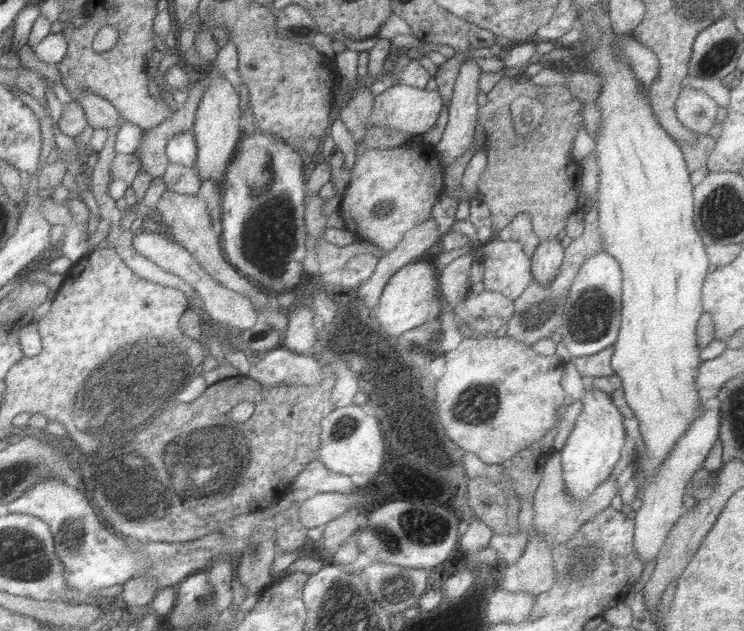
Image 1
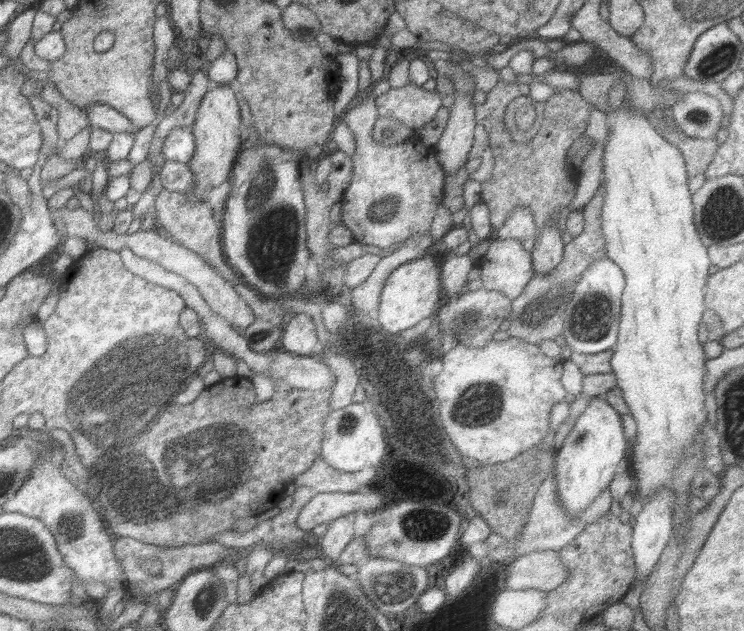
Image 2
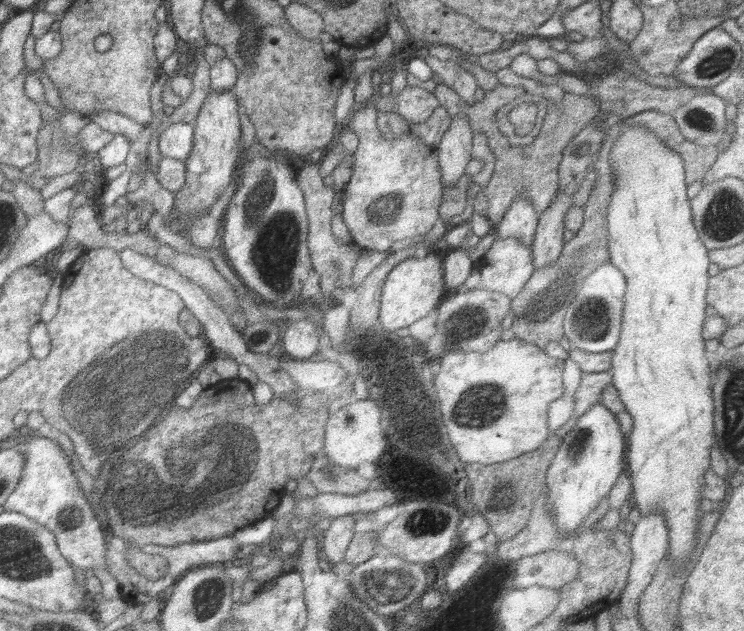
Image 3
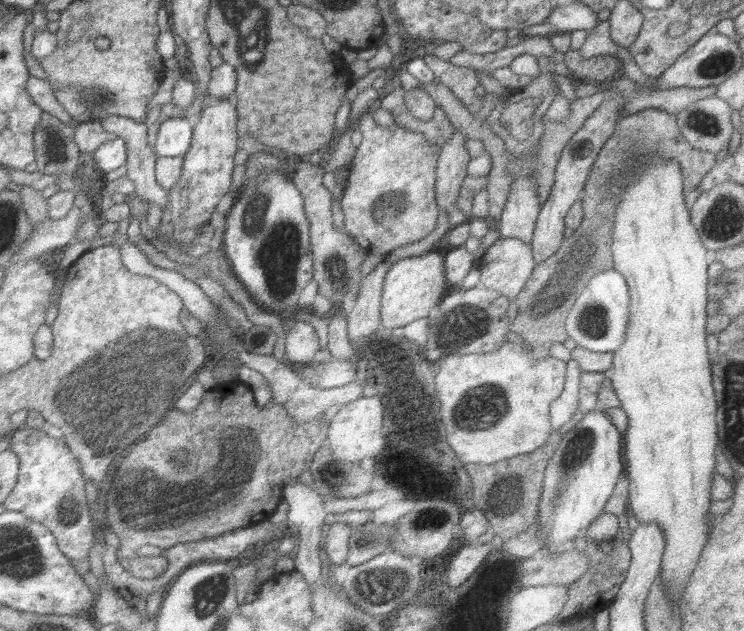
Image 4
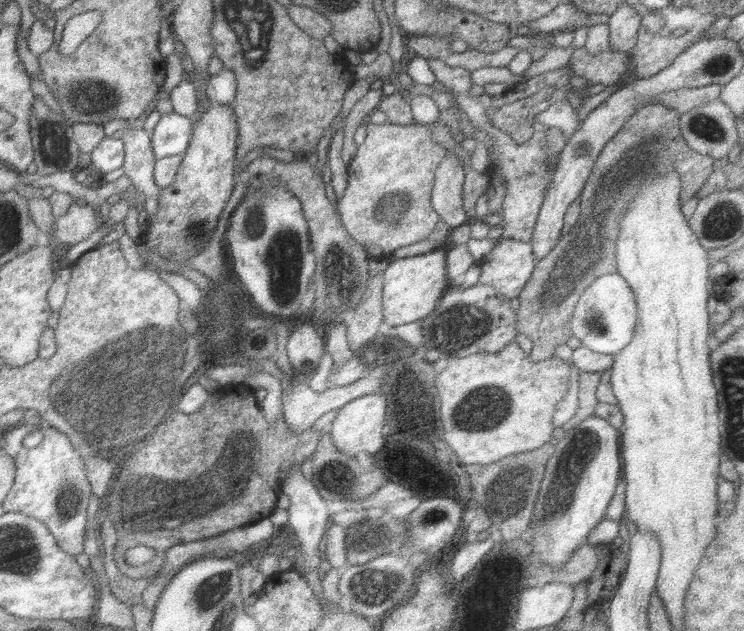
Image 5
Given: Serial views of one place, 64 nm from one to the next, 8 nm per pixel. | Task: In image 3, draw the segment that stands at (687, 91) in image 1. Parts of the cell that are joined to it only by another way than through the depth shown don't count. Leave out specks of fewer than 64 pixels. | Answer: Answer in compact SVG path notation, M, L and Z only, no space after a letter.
M713 92L693 96L685 106L671 112L679 132L689 144L719 146L725 136L725 100Z

